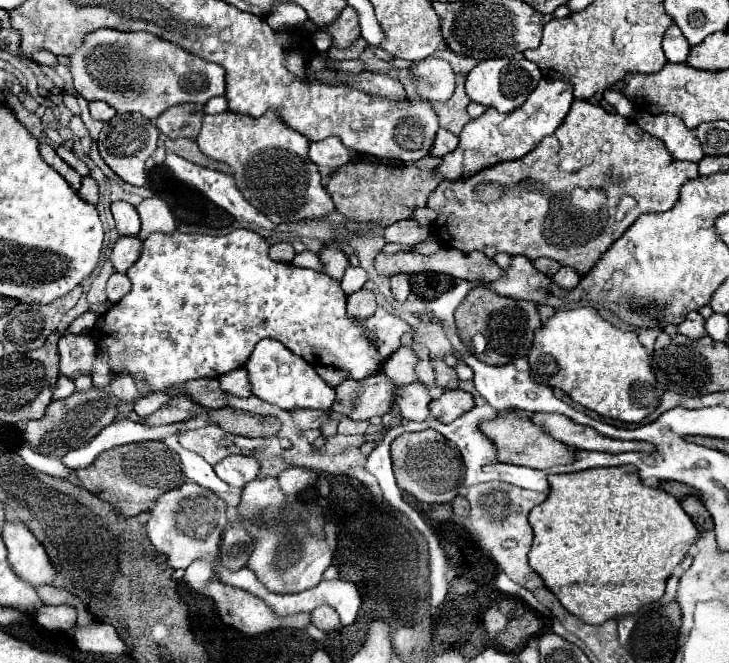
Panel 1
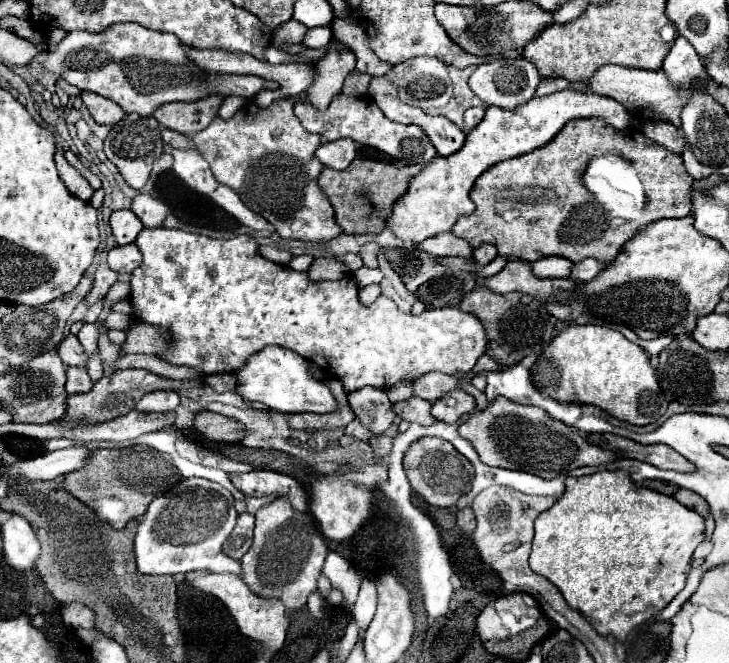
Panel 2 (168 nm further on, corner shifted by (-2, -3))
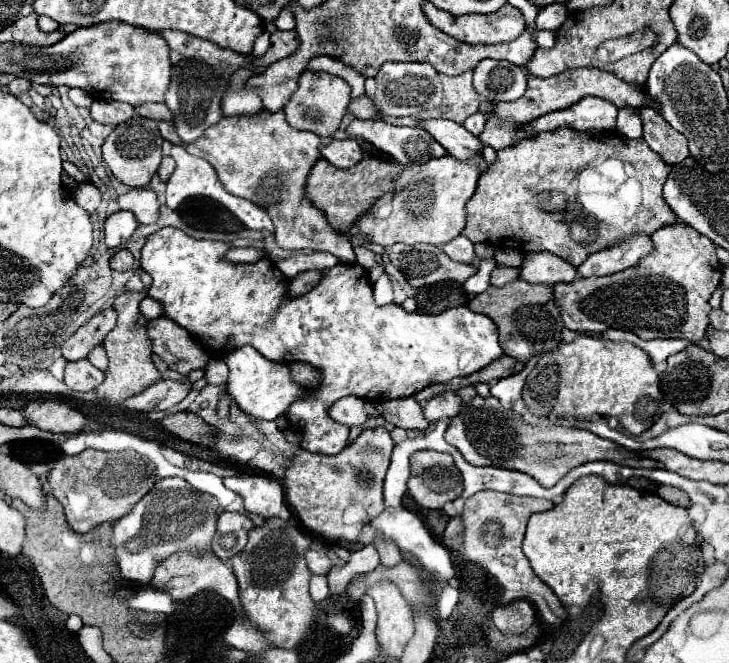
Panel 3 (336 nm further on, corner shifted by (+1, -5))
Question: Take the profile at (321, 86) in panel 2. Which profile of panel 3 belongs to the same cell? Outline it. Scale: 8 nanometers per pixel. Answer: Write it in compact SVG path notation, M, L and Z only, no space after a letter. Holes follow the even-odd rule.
M305 70L299 78L299 88L291 94L289 102L283 108L285 116L287 116L287 124L293 126L295 130L307 130L307 132L313 132L323 138L331 136L337 130L337 126L347 110L349 92L351 92L351 88L339 76L333 76L333 74L321 72L321 70Z

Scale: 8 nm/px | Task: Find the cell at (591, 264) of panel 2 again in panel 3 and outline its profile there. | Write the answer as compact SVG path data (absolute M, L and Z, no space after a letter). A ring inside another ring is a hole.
M633 236L621 242L619 246L611 246L591 254L577 268L577 276L591 278L591 276L607 276L607 274L621 272L629 266L635 266L641 256L651 252L651 248L653 248L653 242L649 236Z

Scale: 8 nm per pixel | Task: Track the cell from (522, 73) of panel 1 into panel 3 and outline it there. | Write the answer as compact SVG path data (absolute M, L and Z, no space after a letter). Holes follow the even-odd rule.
M483 60L475 68L473 88L483 100L513 102L525 94L527 76L521 66L503 60Z

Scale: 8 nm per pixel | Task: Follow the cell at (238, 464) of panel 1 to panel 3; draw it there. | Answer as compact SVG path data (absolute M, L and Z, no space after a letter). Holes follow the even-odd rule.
M249 474L225 478L223 484L235 490L245 500L245 510L267 518L291 518L291 510L285 502L285 492L279 480L265 474Z

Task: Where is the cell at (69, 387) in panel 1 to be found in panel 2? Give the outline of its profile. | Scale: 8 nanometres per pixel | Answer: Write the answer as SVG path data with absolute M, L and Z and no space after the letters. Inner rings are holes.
M72 366L66 370L68 382L66 382L66 392L68 394L80 394L80 392L88 392L94 382L88 376L88 368L86 366Z

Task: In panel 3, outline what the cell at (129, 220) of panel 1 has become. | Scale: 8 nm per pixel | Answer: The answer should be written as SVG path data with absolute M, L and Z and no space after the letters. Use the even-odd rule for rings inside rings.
M119 210L119 212L111 214L105 222L105 244L109 248L117 248L117 246L125 244L133 236L137 226L139 224L131 212Z

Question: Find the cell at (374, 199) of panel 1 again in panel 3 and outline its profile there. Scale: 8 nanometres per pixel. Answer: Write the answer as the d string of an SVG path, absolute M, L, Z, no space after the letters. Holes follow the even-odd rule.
M319 158L313 166L307 180L307 198L327 216L329 224L337 232L349 232L361 214L365 214L375 200L391 190L393 176L403 172L403 166L397 162L383 162L377 158L363 158L359 164L349 170L337 170L327 160Z

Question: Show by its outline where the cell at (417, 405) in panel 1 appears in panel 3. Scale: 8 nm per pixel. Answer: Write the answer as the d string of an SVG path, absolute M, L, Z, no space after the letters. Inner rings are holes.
M413 396L407 400L385 400L379 412L387 422L405 430L423 430L429 426L421 404Z

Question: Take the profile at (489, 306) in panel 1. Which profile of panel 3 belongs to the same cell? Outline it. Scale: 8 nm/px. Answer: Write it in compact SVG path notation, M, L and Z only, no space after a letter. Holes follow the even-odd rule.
M519 278L503 288L489 286L485 292L477 294L467 306L479 314L489 316L495 322L503 352L519 362L527 362L531 356L551 352L561 344L563 322L559 310L553 304L551 286L529 284Z

